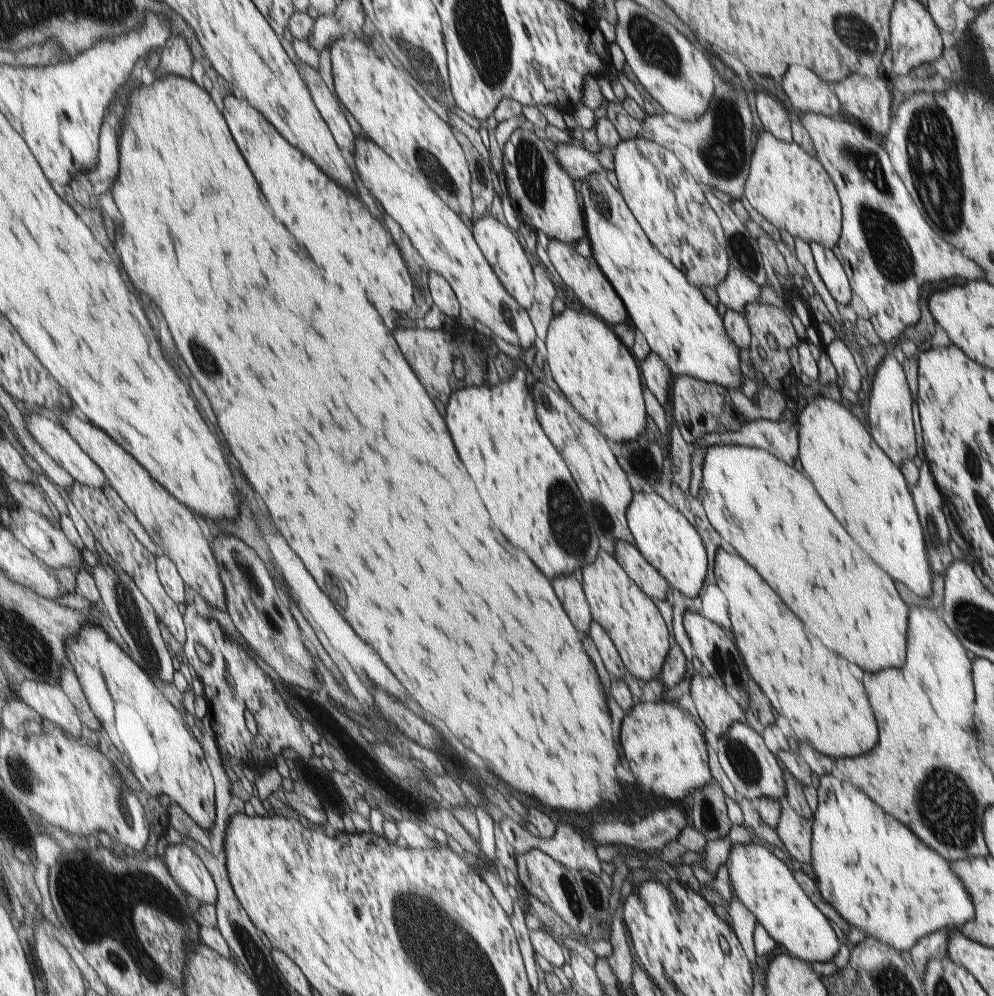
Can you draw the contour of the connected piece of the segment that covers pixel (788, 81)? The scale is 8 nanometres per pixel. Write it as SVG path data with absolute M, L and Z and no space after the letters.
M794 64L788 76L782 79L781 87L801 114L811 112L833 118L839 113L840 103L832 86L808 67Z

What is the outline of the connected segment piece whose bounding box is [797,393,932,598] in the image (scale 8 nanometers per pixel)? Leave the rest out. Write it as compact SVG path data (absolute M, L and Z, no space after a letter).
M821 393L814 399L808 399L797 421L802 468L808 472L810 480L814 480L818 488L822 488L822 496L826 496L826 504L830 504L830 508L838 512L838 520L842 520L842 524L846 524L846 528L854 532L854 540L862 544L862 550L868 556L874 556L874 560L878 560L878 564L882 564L882 568L886 568L886 572L890 572L894 580L902 582L920 596L930 598L932 576L926 541L922 536L910 490L898 466L884 454L877 441L872 440L862 422L848 408L844 408L827 394Z

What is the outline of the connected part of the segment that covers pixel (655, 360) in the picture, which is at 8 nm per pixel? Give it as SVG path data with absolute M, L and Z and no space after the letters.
M652 351L646 356L646 360L642 361L642 376L645 376L647 387L662 408L665 408L668 402L668 380L671 375L666 363Z

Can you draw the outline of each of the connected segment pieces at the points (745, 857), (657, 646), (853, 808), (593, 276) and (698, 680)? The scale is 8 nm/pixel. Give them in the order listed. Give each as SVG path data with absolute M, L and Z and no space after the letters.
M737 840L732 845L727 860L730 886L742 904L756 916L757 922L774 938L776 946L784 946L788 954L811 964L824 964L836 956L840 948L836 932L832 930L828 918L798 886L782 860L778 860L764 846L746 840Z
M602 549L598 560L594 560L594 564L588 564L582 570L583 579L586 580L585 593L590 608L593 609L594 620L612 637L625 668L643 683L655 680L666 654L670 652L670 634L666 630L666 622L660 610L606 550Z
M826 774L821 776L820 786L818 786L818 808L813 814L813 822L811 826L811 865L814 870L814 878L816 879L816 886L822 894L822 898L834 907L834 910L855 928L862 930L868 939L872 938L885 943L886 946L894 948L896 952L911 952L914 944L918 944L918 940L922 940L924 936L932 934L932 932L946 931L947 929L957 929L960 926L968 923L975 917L974 905L970 900L970 894L966 892L962 880L954 874L954 870L950 868L948 860L944 860L936 850L928 848L908 826L904 826L902 822L898 822L894 816L890 816L888 812L884 812L878 804L874 804L870 800L870 796L866 796L862 790L858 790L856 786L852 786L850 781L846 781L841 775Z
M549 239L547 253L549 259L552 261L556 272L560 275L564 286L570 292L572 292L585 307L587 307L590 312L598 314L602 317L602 320L606 320L608 324L624 324L628 314L622 300L612 284L608 282L606 276L594 257L584 258L584 256L578 254L574 246L564 244L558 239Z
M694 673L689 690L698 717L716 736L728 732L734 722L746 723L742 707L726 692L726 688L706 673Z

